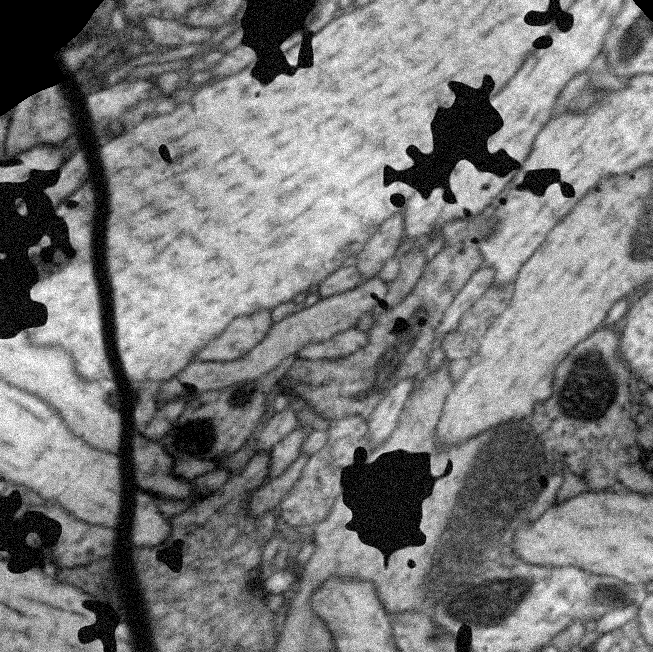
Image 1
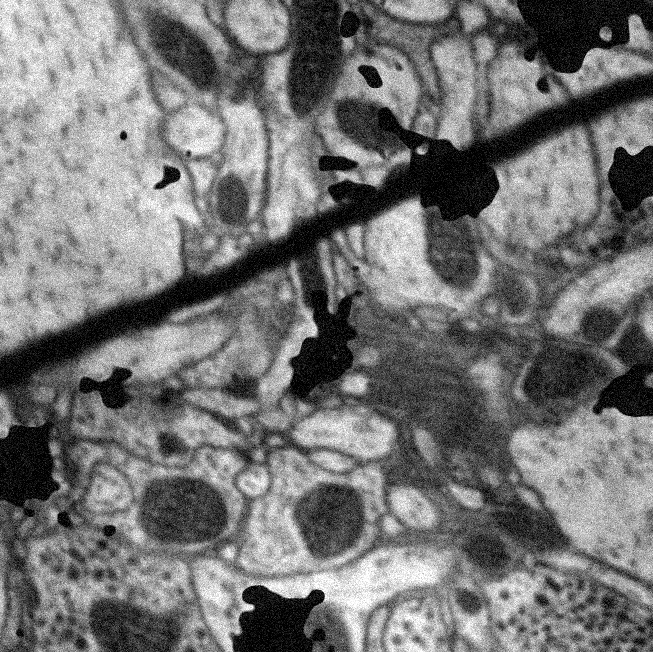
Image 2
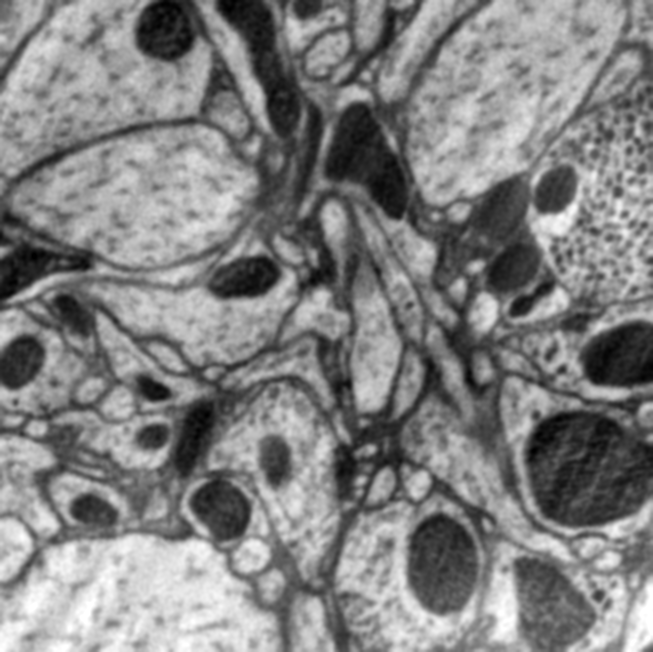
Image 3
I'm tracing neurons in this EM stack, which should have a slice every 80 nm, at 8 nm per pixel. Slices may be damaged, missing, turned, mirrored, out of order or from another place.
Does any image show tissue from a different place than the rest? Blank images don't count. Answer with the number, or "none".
1

